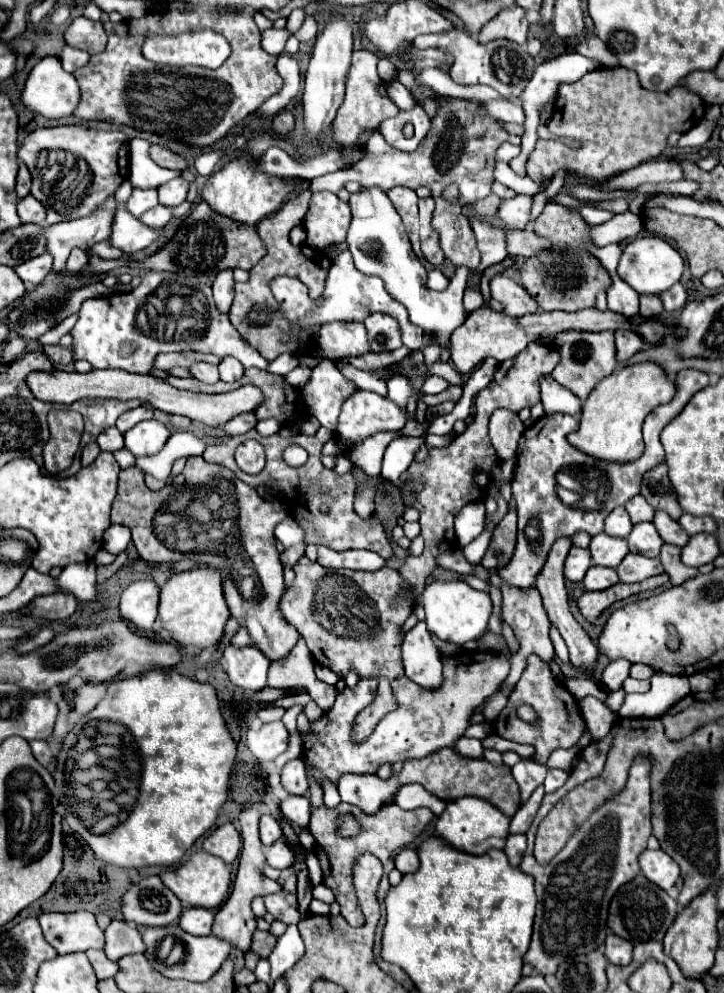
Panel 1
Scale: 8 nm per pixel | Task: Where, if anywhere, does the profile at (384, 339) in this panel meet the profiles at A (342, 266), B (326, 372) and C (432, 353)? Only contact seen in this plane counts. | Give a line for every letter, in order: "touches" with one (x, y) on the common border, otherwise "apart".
A: touches (393, 318)
B: apart
C: apart

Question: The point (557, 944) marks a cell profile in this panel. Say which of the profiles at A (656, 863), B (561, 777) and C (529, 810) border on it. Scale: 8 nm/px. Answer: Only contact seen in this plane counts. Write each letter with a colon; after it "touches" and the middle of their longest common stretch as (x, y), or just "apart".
A: touches (638, 861)
B: touches (560, 786)
C: touches (535, 813)

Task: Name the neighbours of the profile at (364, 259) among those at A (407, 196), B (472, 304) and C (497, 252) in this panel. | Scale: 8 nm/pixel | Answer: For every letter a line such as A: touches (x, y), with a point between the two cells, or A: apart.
A: touches (405, 229)
B: touches (462, 302)
C: touches (467, 278)

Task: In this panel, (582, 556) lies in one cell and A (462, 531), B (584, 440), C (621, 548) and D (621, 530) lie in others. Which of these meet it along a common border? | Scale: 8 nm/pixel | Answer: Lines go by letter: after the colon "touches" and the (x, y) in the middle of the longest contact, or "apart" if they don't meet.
A: apart
B: apart
C: touches (590, 555)
D: apart

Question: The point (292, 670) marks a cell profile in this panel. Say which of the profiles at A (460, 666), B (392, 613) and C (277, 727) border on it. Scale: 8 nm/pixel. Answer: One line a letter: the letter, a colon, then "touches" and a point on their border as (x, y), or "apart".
A: touches (332, 704)
B: touches (308, 648)
C: apart

